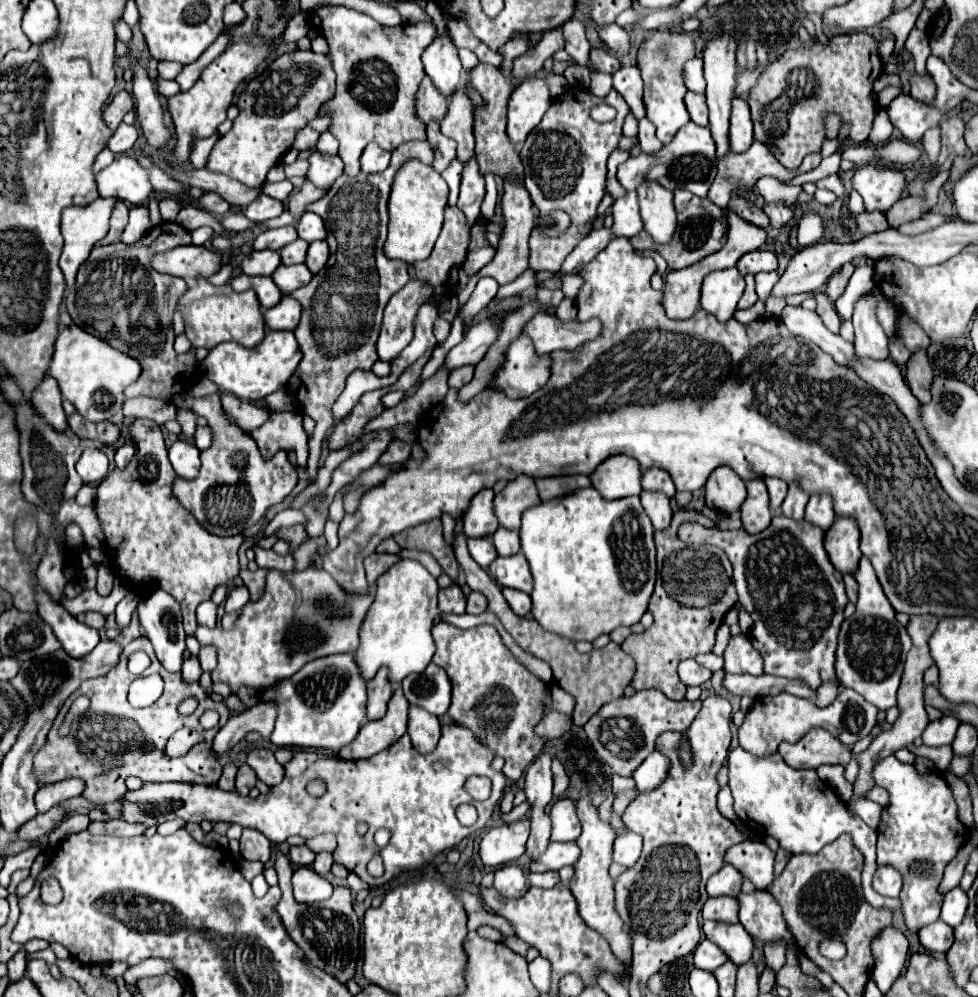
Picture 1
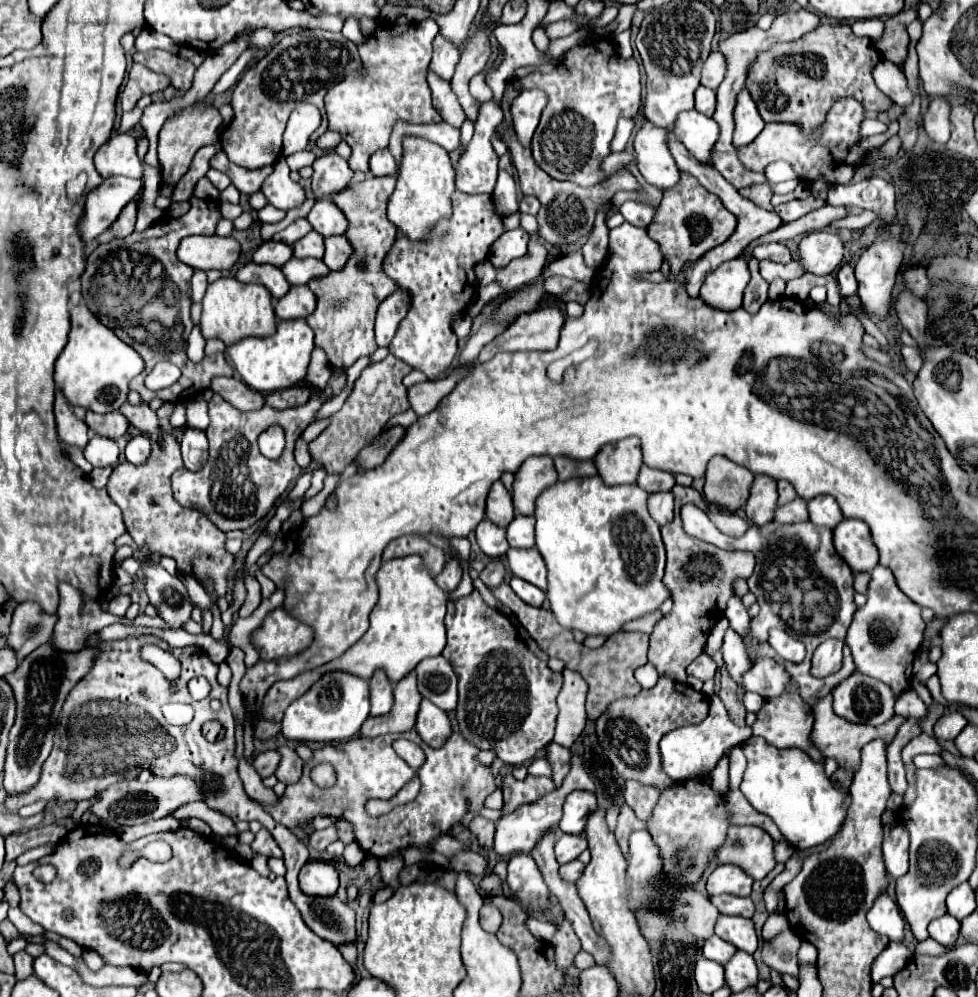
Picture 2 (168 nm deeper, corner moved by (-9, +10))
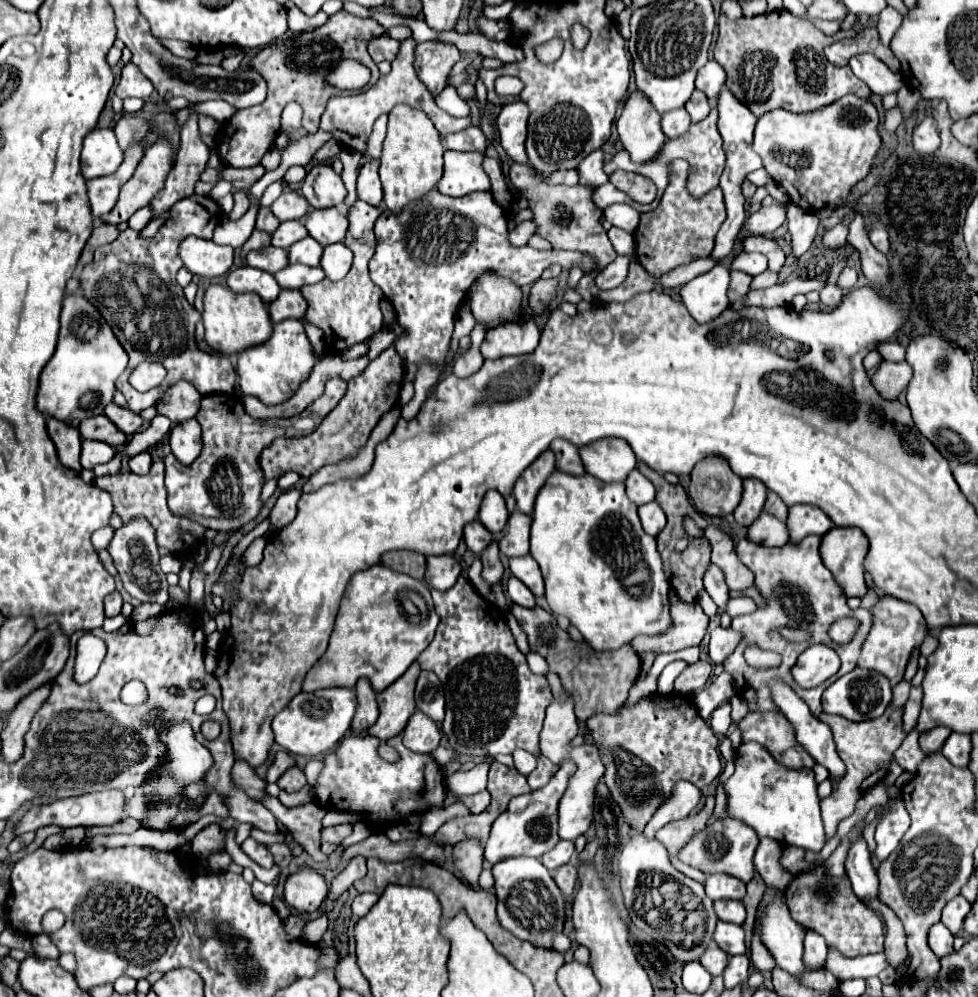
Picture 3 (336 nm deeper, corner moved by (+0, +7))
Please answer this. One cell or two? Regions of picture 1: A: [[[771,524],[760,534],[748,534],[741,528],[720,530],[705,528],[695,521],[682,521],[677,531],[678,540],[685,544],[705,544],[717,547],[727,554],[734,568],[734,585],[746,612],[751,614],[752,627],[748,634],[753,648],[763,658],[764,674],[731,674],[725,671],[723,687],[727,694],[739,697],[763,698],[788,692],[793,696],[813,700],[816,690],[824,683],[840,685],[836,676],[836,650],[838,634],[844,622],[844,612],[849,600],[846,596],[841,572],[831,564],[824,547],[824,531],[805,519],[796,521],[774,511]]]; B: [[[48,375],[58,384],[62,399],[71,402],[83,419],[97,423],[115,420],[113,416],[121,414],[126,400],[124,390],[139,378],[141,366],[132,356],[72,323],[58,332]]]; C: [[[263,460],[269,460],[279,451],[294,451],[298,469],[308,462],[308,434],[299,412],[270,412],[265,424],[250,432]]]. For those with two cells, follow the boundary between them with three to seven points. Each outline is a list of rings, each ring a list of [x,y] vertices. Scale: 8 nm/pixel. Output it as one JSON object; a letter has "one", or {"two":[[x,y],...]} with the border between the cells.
{"A":{"two":[[764,673],[801,680],[815,691]]},"B":"one","C":"one"}

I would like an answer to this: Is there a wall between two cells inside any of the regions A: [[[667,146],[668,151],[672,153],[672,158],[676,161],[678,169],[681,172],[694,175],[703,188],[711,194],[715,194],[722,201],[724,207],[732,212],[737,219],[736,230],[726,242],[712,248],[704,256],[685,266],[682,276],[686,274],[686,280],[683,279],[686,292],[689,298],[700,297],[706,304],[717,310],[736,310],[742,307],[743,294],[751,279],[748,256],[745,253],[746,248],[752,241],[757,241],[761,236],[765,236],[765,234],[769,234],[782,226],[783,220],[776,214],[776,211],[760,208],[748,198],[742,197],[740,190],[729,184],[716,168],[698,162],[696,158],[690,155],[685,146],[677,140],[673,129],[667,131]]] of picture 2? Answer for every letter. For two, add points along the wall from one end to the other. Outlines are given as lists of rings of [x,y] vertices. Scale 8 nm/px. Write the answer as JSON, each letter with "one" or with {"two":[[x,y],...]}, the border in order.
{"A":{"two":[[745,256],[723,261],[710,271],[701,284],[699,296]]}}

